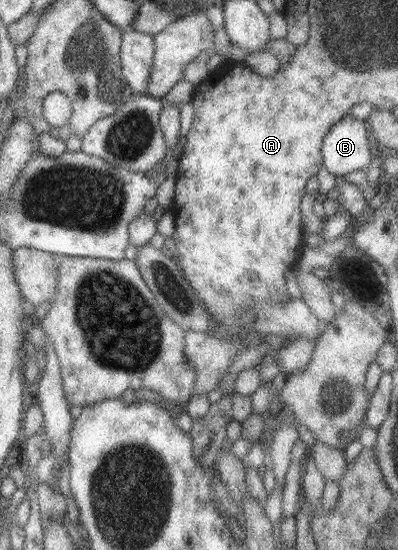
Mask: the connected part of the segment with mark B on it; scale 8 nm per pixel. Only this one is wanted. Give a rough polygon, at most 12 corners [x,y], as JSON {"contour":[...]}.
{"contour":[[340,118],[321,142],[334,177],[366,170],[366,124]]}

